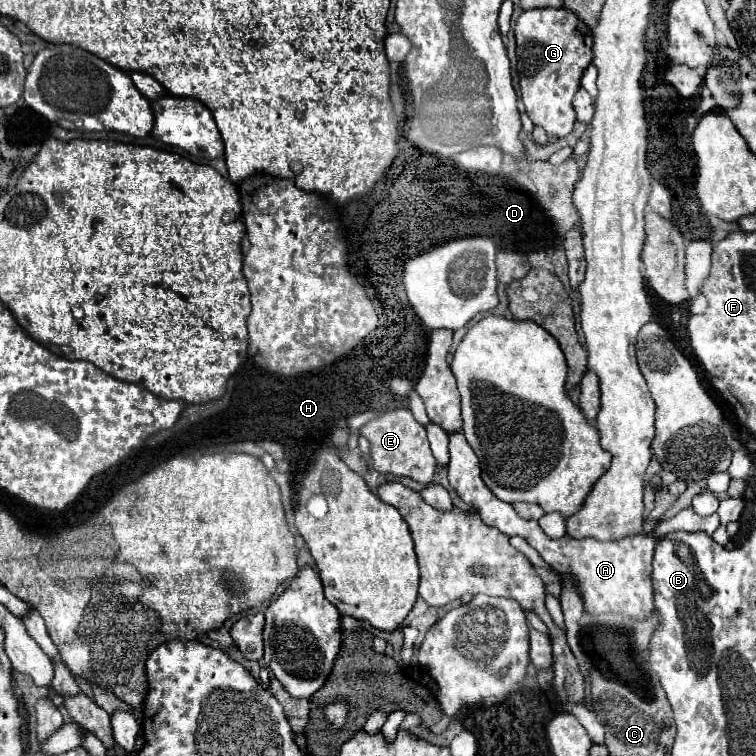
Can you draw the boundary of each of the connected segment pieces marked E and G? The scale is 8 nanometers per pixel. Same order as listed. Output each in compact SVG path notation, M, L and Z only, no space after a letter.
M396 408L392 412L380 414L374 420L366 422L360 428L360 434L370 442L370 458L376 472L392 474L392 476L408 476L420 484L430 484L436 462L428 446L426 430L420 426L408 408Z
M534 8L520 14L514 32L520 96L526 114L536 126L542 126L550 138L570 134L576 122L572 98L580 88L582 72L592 60L590 28L566 8Z

